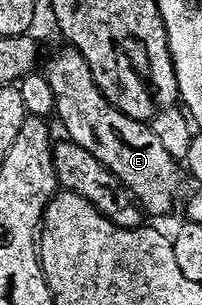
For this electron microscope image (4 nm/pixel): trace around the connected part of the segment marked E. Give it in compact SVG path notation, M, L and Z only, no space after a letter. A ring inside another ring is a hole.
M74 50L66 51L45 72L49 86L53 86L57 116L67 127L66 135L75 144L89 150L93 158L100 160L127 187L134 203L148 217L165 215L183 180L179 173L180 165L171 157L169 150L165 150L161 138L157 138L150 126L142 120L129 118L103 97L83 55Z

